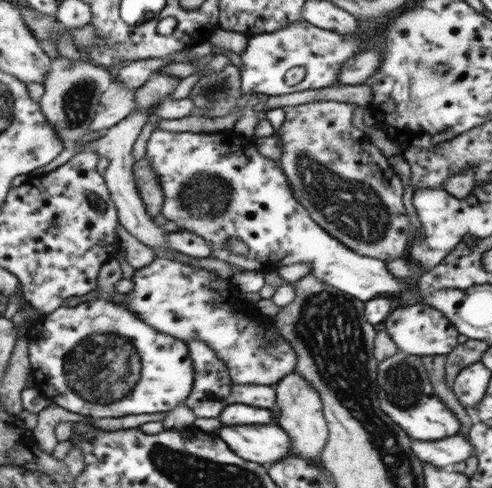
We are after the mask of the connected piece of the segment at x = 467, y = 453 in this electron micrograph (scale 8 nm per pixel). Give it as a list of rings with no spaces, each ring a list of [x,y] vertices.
[[[460,433],[442,440],[434,440],[434,442],[411,439],[410,444],[416,457],[423,463],[445,469],[450,469],[458,462],[466,462],[470,456],[476,455],[476,448],[470,443],[468,436]]]

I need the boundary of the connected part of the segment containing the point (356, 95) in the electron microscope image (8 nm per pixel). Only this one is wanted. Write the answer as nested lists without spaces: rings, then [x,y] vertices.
[[[340,82],[320,89],[306,89],[302,92],[290,93],[285,95],[267,95],[265,108],[257,112],[259,119],[266,119],[266,112],[274,108],[285,108],[298,106],[316,101],[333,100],[336,102],[347,102],[361,106],[367,106],[372,98],[372,90],[362,85],[345,85]]]

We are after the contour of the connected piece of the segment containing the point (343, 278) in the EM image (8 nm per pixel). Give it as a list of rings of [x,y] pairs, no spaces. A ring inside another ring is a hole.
[[[156,127],[147,141],[145,156],[150,159],[150,166],[153,172],[156,172],[159,177],[159,182],[163,189],[165,200],[161,211],[162,215],[164,215],[168,221],[176,223],[180,230],[188,230],[188,232],[192,232],[204,238],[212,246],[213,256],[220,260],[224,260],[232,265],[236,264],[236,266],[241,266],[246,271],[259,271],[264,274],[266,274],[266,272],[277,272],[282,266],[296,264],[296,262],[304,262],[311,267],[310,274],[316,276],[316,278],[324,281],[324,283],[331,287],[347,292],[350,296],[353,296],[364,304],[378,296],[400,294],[405,291],[409,285],[407,282],[402,282],[400,278],[396,278],[396,276],[390,274],[388,268],[386,268],[386,262],[383,260],[353,252],[350,248],[347,248],[344,244],[337,241],[336,238],[330,236],[328,232],[325,232],[319,224],[316,224],[310,217],[310,214],[295,200],[282,168],[278,167],[278,164],[276,164],[272,158],[266,158],[266,156],[262,156],[262,154],[258,152],[253,138],[242,137],[239,134],[227,131],[214,131],[212,133],[171,132]],[[232,237],[236,237],[236,239],[240,239],[240,241],[246,244],[250,251],[248,256],[234,255],[228,248],[224,247],[224,244],[228,239],[232,239]]]

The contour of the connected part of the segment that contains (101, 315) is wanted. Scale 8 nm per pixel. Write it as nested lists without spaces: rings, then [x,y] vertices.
[[[116,258],[101,266],[97,280],[97,289],[100,290],[97,298],[82,302],[75,308],[59,307],[51,314],[43,314],[28,328],[28,356],[36,389],[40,389],[54,405],[94,418],[154,414],[176,408],[190,394],[196,379],[187,343],[150,327],[125,306],[112,300],[117,292],[114,284],[122,280],[122,268]]]

